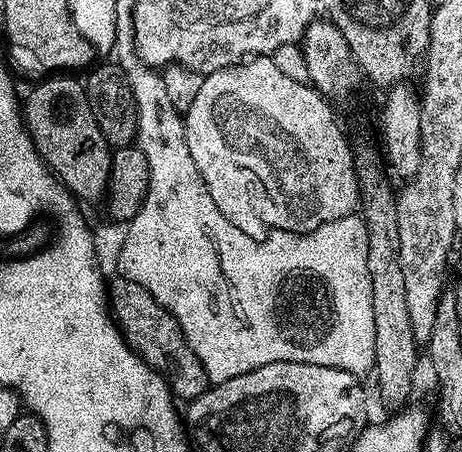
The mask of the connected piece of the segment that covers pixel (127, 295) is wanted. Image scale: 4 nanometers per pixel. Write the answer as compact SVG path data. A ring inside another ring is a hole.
M122 275L116 277L116 281L109 285L109 308L127 344L148 365L166 376L172 393L180 402L190 403L200 397L209 388L207 372L187 345L177 319L168 309L161 307L161 303L157 303L157 299L153 299L153 295L141 287L141 283L133 283L133 279Z

